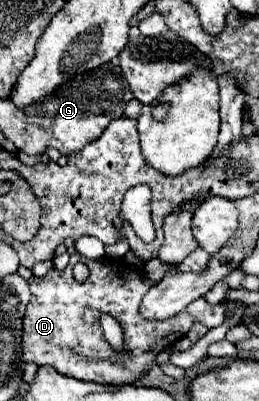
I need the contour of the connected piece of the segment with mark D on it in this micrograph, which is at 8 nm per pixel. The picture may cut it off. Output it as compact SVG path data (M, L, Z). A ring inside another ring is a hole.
M78 253L70 257L66 269L52 269L44 277L28 279L32 299L24 313L24 333L22 333L22 361L32 361L36 365L52 365L58 373L74 377L80 381L120 385L136 383L148 367L156 363L156 355L172 347L174 341L184 337L192 323L202 323L208 329L224 323L224 305L208 305L204 297L196 299L186 307L184 313L166 321L148 321L138 313L138 306L146 291L154 281L140 269L126 265L116 259L86 259ZM76 263L86 263L90 277L86 283L76 283L72 279L72 267ZM110 313L124 331L124 351L108 351L108 341L100 329L100 315Z

